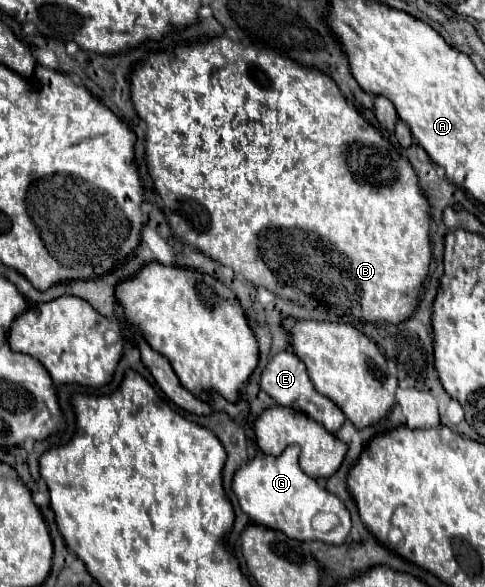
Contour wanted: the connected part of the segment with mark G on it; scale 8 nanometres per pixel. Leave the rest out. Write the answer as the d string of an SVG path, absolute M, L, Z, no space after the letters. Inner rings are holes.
M298 446L286 448L280 456L258 454L242 464L234 474L232 492L236 494L242 512L248 514L252 522L280 530L282 534L296 540L322 540L326 544L342 544L352 528L346 506L298 468ZM318 512L336 514L339 525L328 533L315 530L312 528L312 520Z

